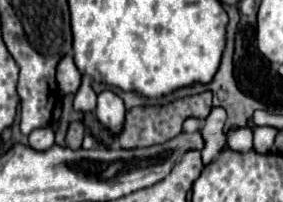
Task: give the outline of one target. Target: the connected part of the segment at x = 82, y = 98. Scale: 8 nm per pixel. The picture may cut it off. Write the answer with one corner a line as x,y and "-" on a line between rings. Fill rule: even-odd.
82,74
82,84
74,96
74,108
82,112
94,112
96,108
96,92
90,86
90,78

